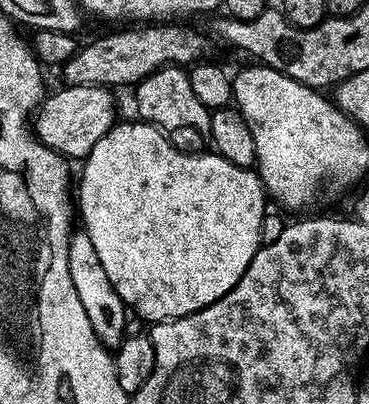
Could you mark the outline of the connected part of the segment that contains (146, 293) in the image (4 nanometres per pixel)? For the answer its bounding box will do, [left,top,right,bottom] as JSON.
[75,123,267,322]

